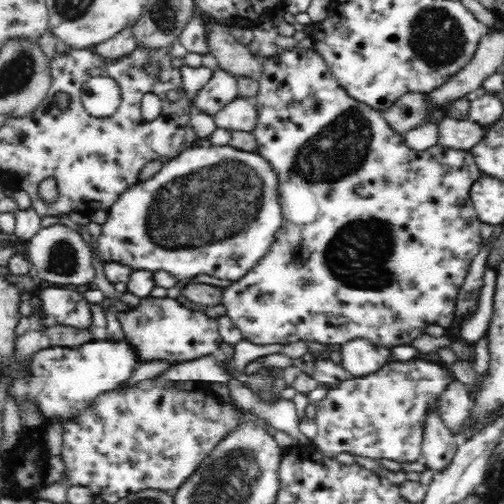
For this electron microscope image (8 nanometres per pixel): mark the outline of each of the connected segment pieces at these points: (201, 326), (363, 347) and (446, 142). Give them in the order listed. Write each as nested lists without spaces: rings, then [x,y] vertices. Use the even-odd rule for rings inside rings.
[[[148,295],[140,298],[138,306],[116,315],[122,321],[125,340],[134,351],[137,364],[148,364],[162,360],[170,366],[182,365],[209,355],[218,355],[223,337],[219,334],[217,320],[197,310],[197,306],[186,308],[177,299]]]
[[[363,339],[346,342],[341,346],[340,354],[340,365],[351,378],[376,373],[391,360],[391,349],[373,346]]]
[[[444,117],[438,125],[438,146],[452,150],[470,151],[474,145],[481,142],[490,126],[480,126],[472,120],[458,120],[454,117]]]

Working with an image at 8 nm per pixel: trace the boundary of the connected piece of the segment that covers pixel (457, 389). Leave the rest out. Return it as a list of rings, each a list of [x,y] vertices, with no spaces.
[[[452,378],[444,387],[444,392],[440,394],[438,408],[446,425],[452,429],[452,433],[457,434],[462,421],[471,416],[475,400],[465,390],[462,381]]]

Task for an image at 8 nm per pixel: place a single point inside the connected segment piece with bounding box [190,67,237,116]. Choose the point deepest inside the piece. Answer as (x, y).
(222, 86)

